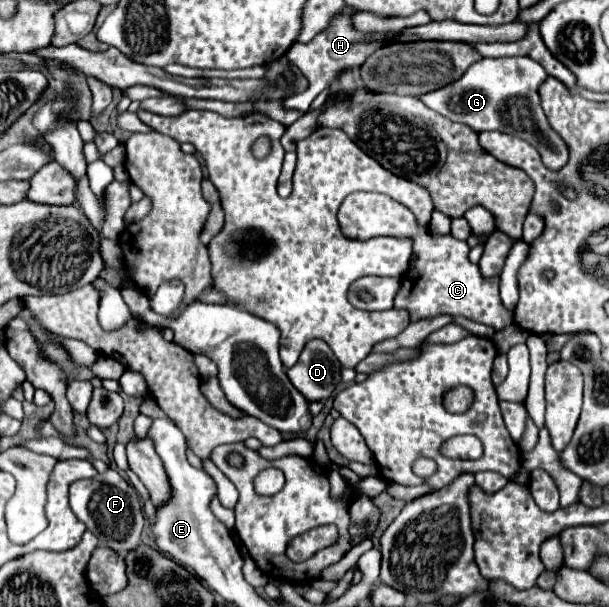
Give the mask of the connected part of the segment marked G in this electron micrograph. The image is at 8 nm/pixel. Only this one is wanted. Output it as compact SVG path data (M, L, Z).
M521 56L481 58L465 72L465 76L461 76L461 80L435 92L423 94L421 100L431 110L453 122L467 124L477 134L485 130L501 130L515 134L525 142L531 142L531 146L541 154L543 164L551 170L559 170L569 160L569 148L565 146L565 140L549 126L547 116L541 108L539 88L545 80L547 72L535 60Z

